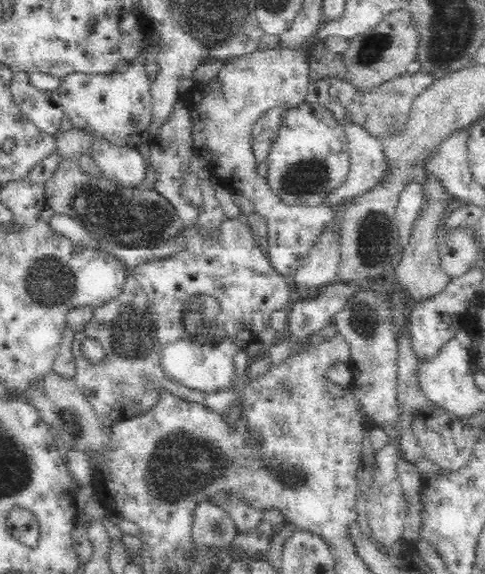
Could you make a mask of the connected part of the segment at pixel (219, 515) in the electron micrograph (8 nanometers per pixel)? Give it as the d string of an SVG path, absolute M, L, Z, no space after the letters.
M208 500L198 504L192 514L191 540L207 545L225 544L233 538L233 520Z

